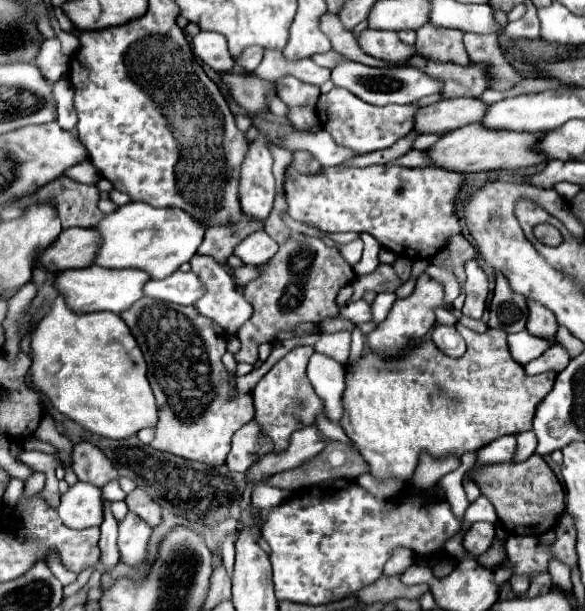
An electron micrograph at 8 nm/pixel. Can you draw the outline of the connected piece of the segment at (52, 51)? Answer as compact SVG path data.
M52 39L52 45L50 43L42 43L40 45L40 53L34 61L38 65L38 69L48 77L48 81L58 81L60 75L64 71L68 71L70 67L70 59L62 53L60 49L60 41L58 39Z

